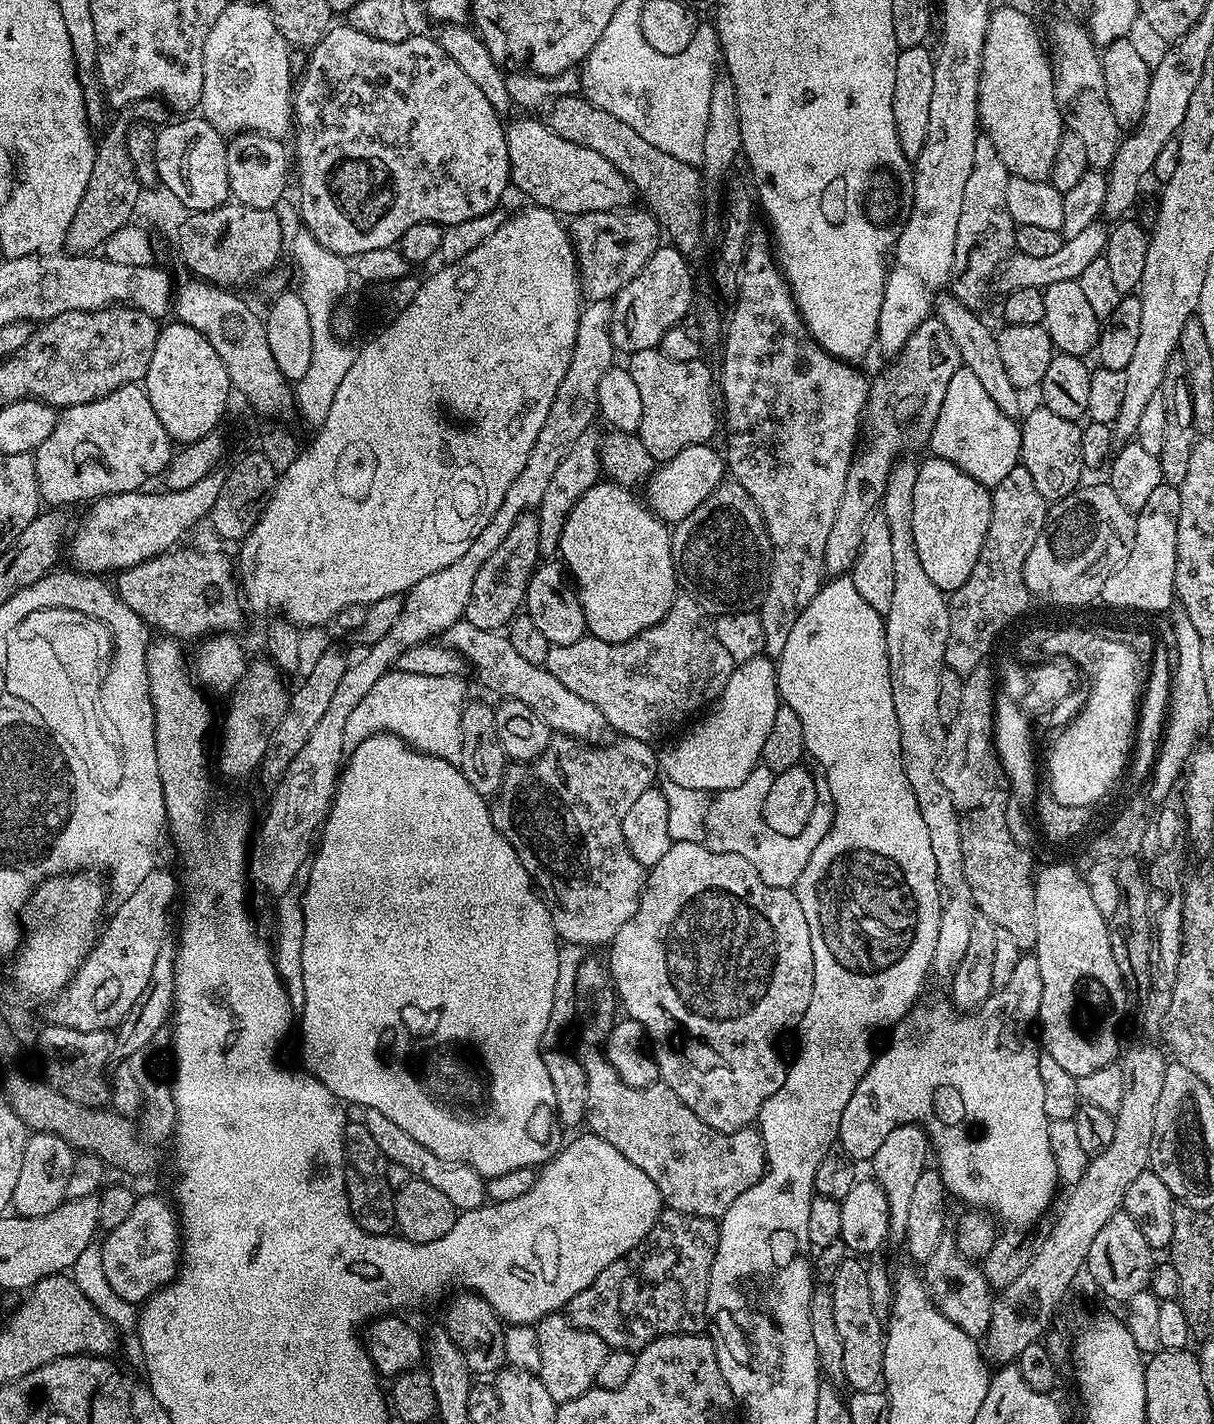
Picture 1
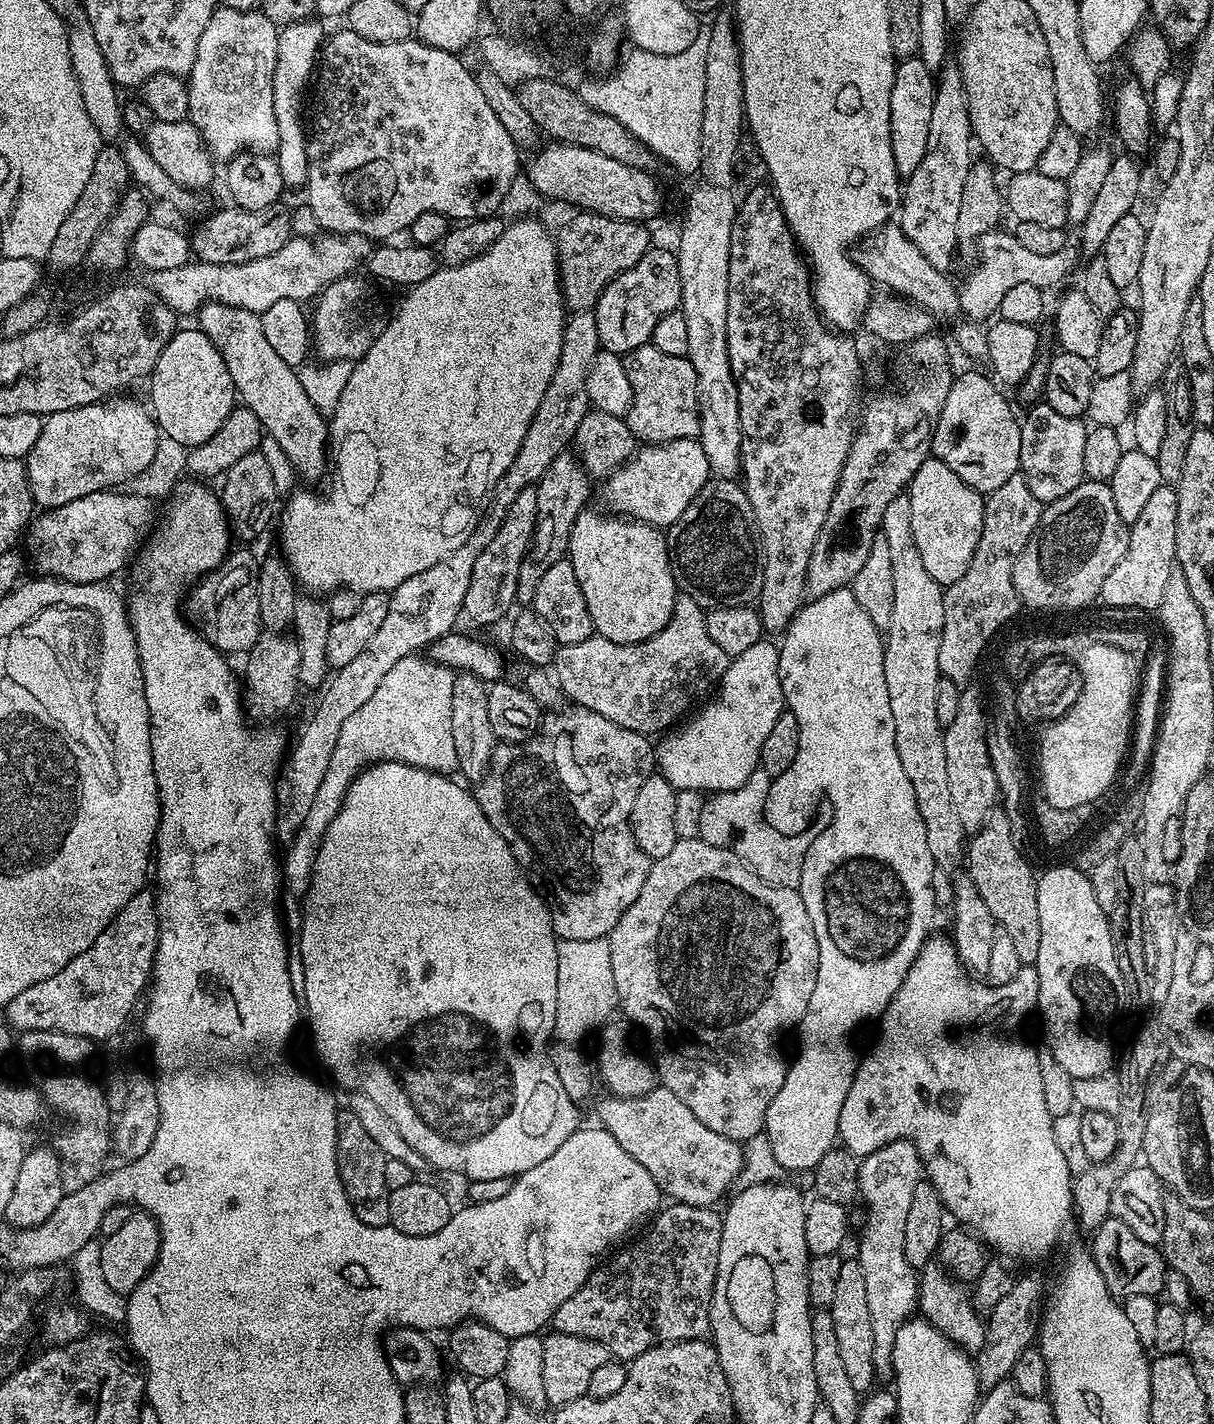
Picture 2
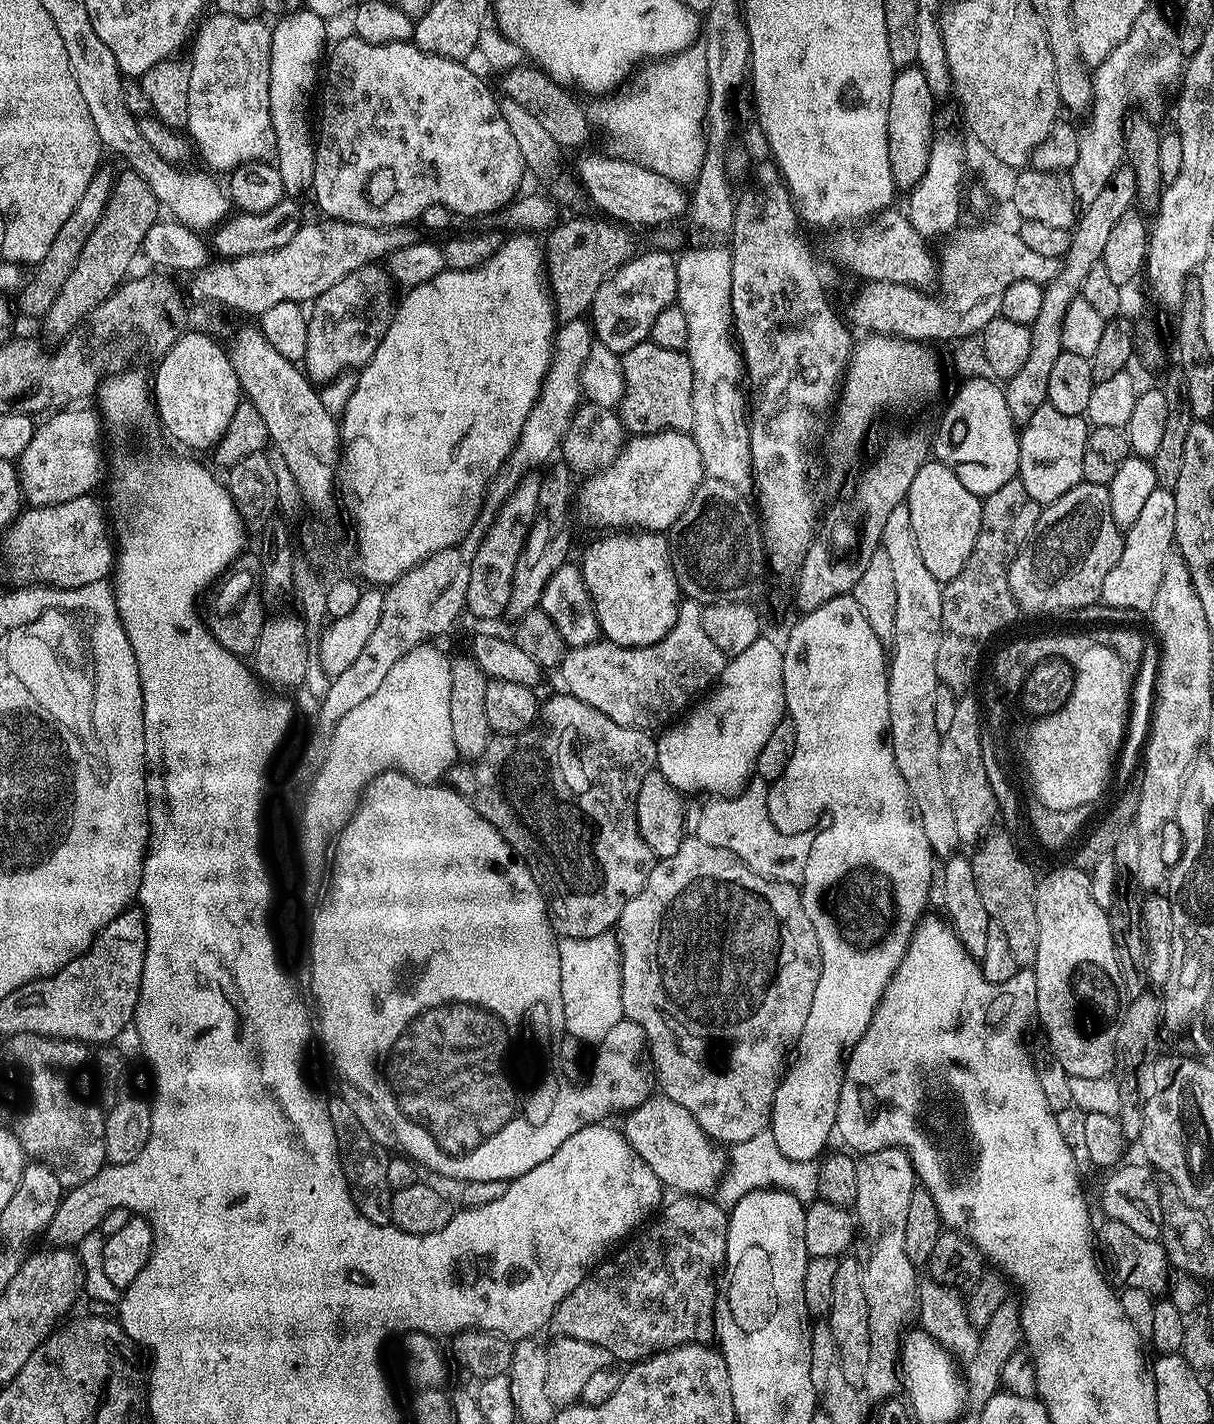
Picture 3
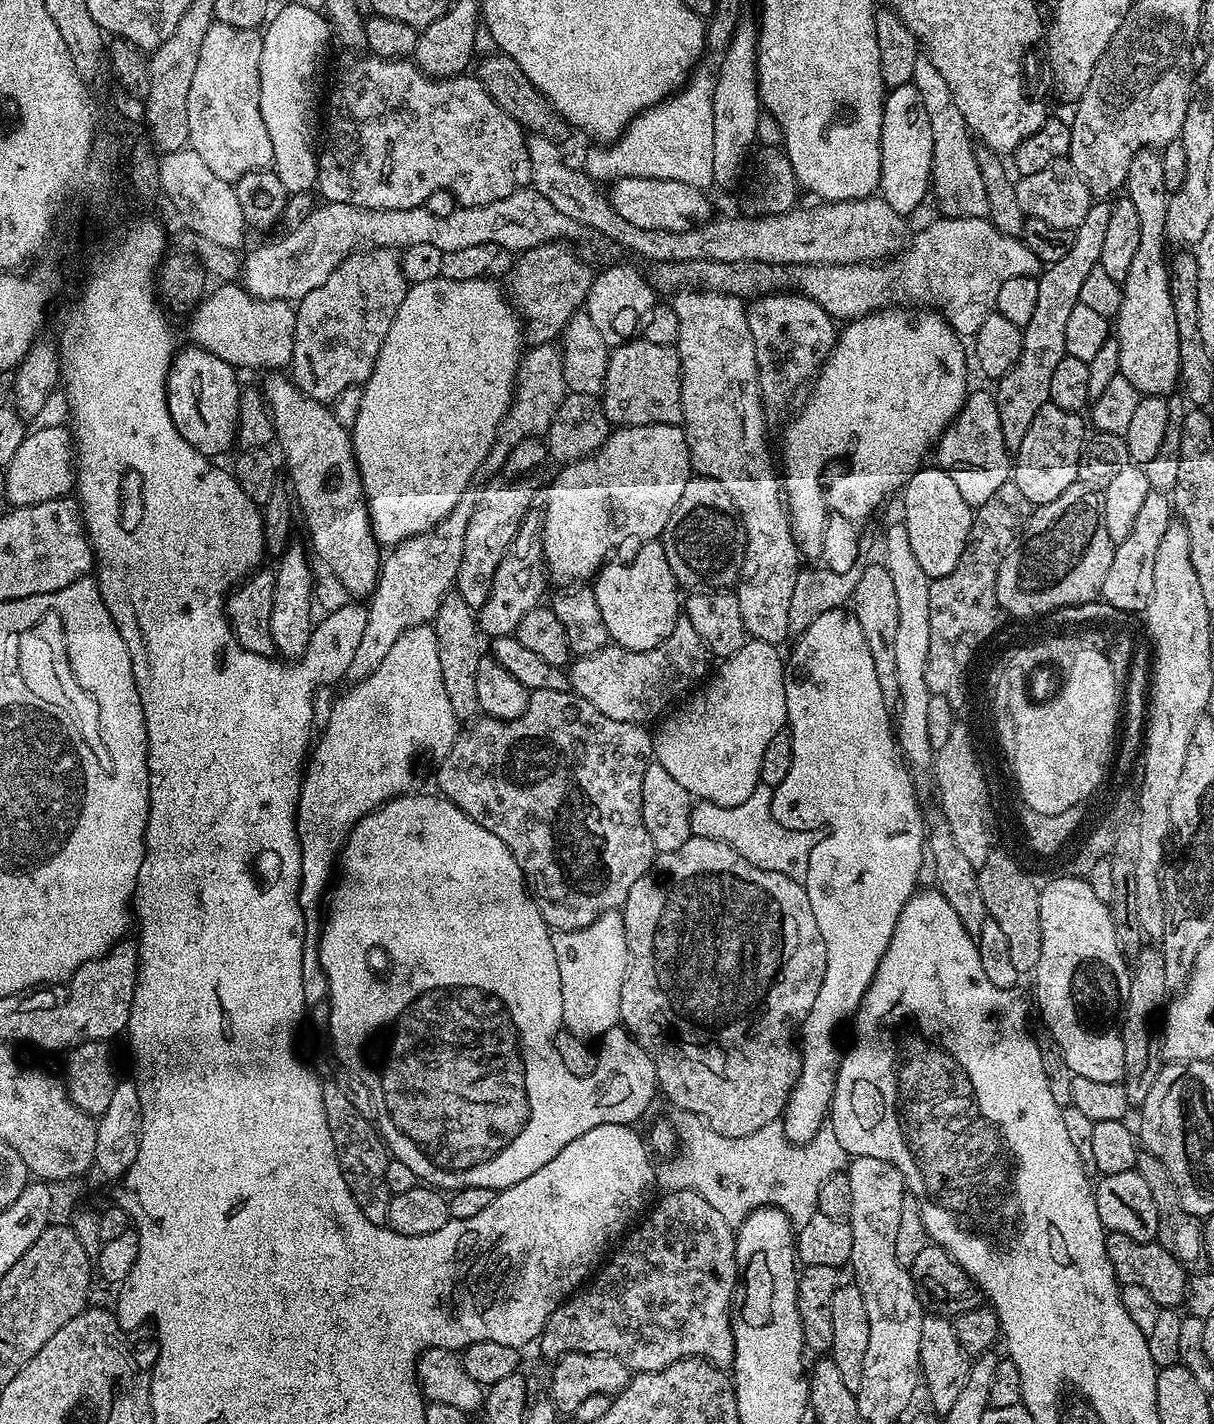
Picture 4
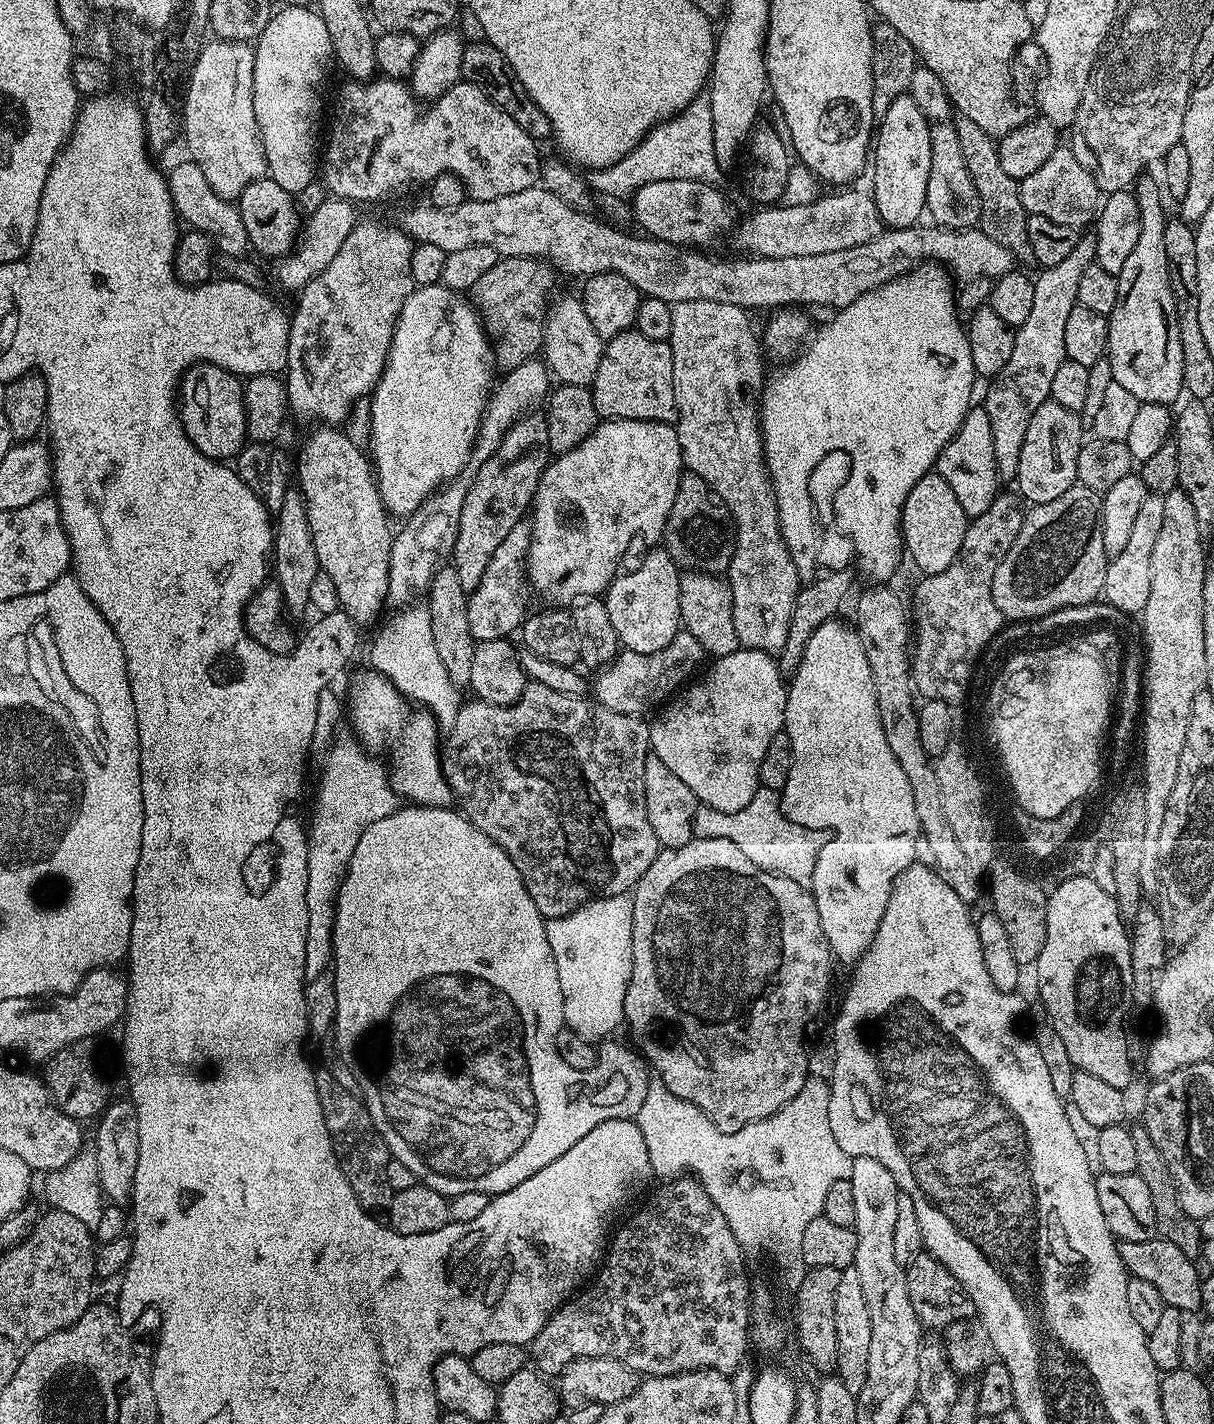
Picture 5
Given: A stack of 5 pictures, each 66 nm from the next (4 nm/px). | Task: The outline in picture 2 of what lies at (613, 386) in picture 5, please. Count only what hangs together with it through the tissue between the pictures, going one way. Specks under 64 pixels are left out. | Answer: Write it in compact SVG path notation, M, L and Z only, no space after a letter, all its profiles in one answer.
M651 342L638 346L623 357L626 378L630 378L632 405L626 413L626 419L632 435L637 441L649 444L665 444L671 440L691 440L700 435L700 391L698 374L687 356L662 354Z

